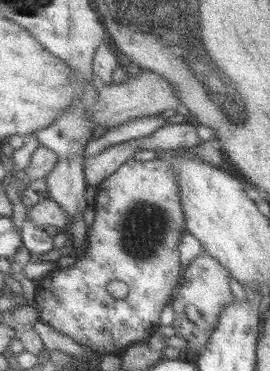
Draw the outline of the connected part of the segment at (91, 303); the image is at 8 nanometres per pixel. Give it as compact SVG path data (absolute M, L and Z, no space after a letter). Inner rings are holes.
M159 156L156 159L141 161L140 159L128 159L124 164L121 164L120 170L115 172L110 178L107 178L99 187L99 193L97 196L97 207L96 213L97 217L95 223L91 229L89 229L89 239L90 244L82 252L79 253L78 260L74 266L67 267L64 269L58 269L55 272L50 273L45 276L37 284L37 294L36 294L36 307L41 312L41 319L50 326L53 326L57 331L71 336L77 343L86 344L92 349L97 351L102 351L104 354L122 354L130 346L135 345L138 342L148 340L150 332L154 328L159 328L161 325L160 312L162 308L166 306L166 302L170 302L174 298L174 295L170 294L178 280L180 280L180 258L178 258L178 242L180 242L180 237L184 230L186 230L186 224L184 220L184 210L183 210L183 200L181 199L181 188L179 187L179 182L177 181L177 172L173 167L173 164L166 160L161 159ZM114 280L120 280L124 282L129 287L128 297L120 300L110 293L110 282Z

